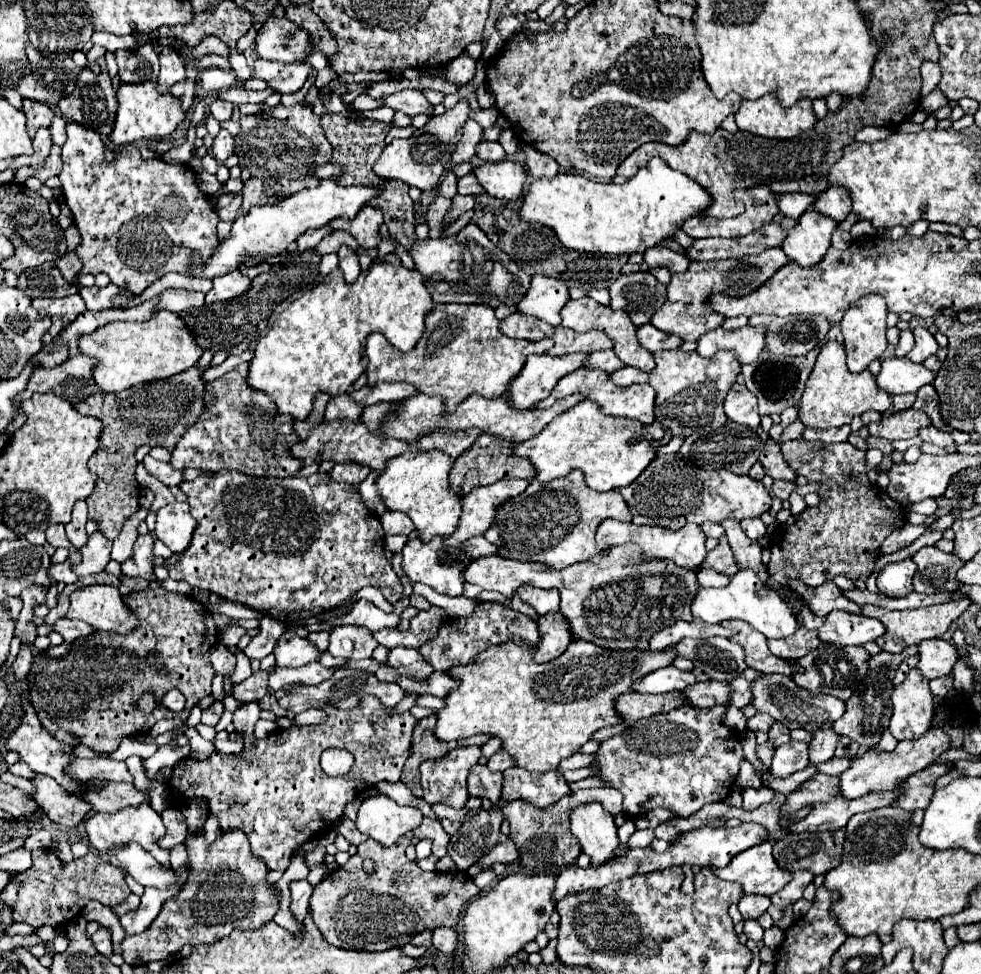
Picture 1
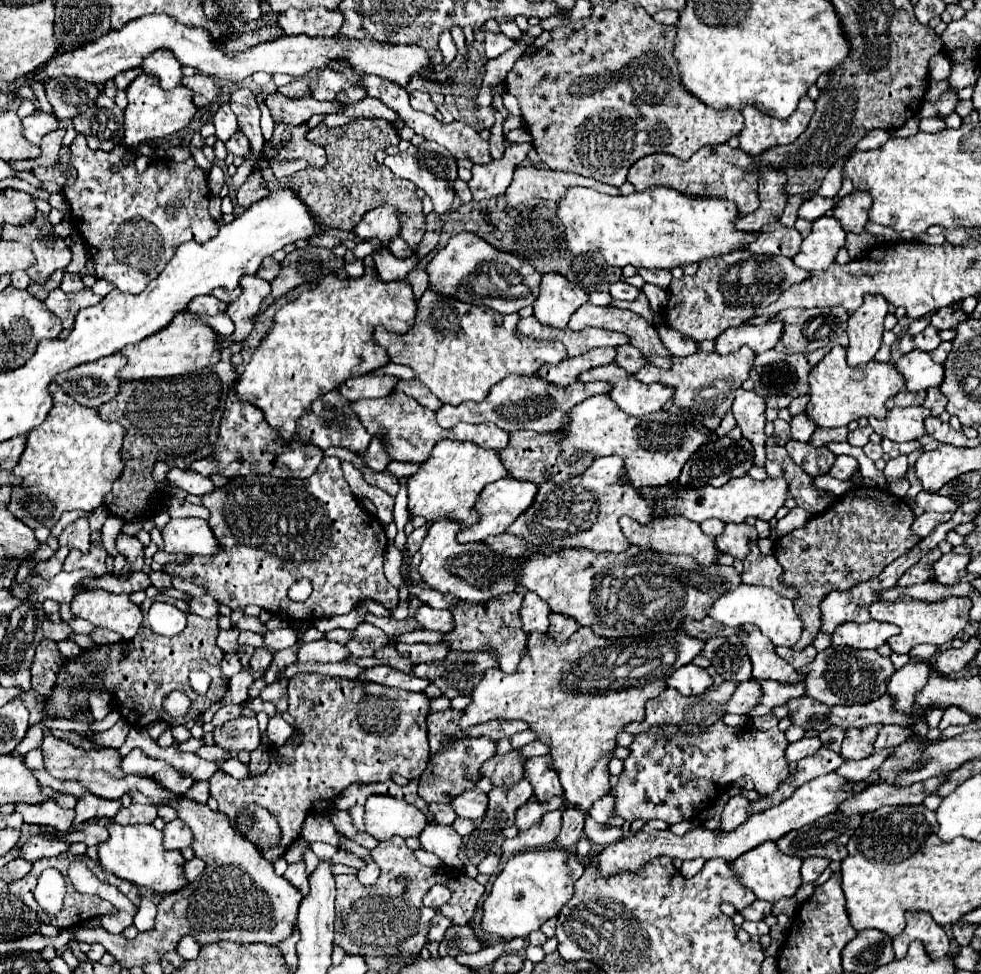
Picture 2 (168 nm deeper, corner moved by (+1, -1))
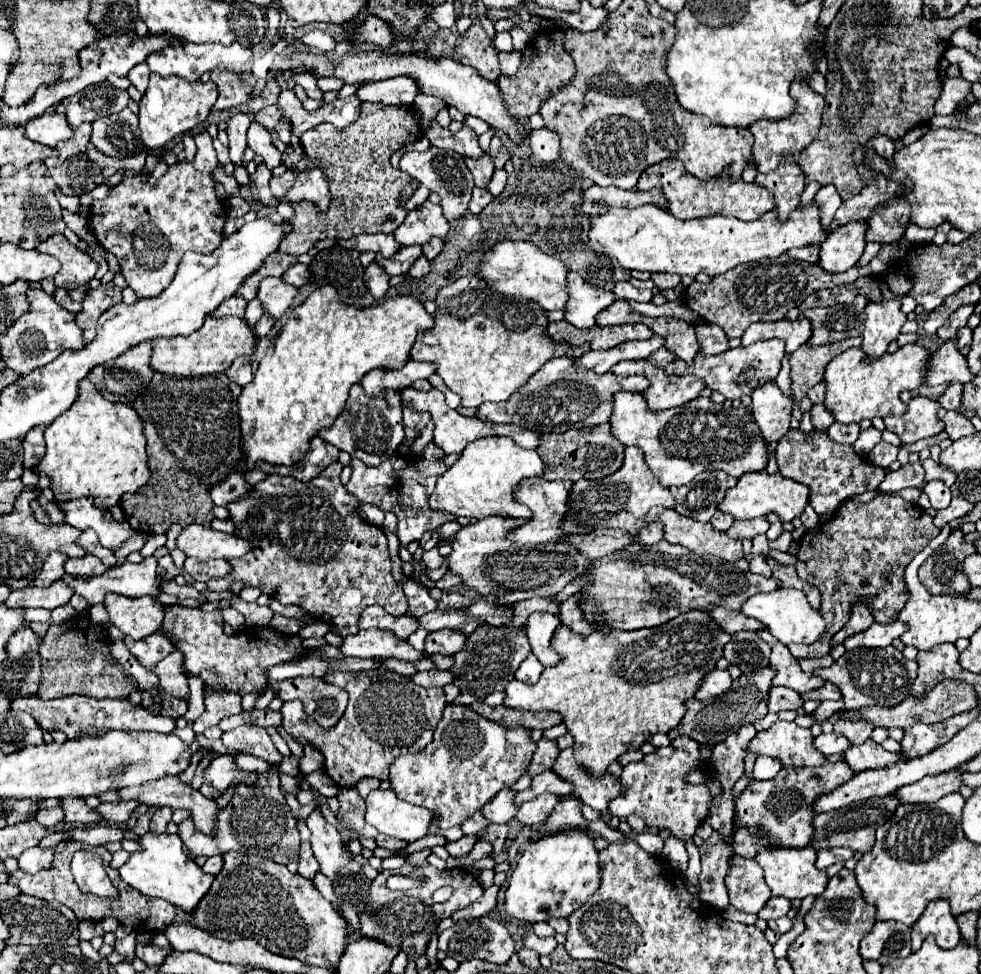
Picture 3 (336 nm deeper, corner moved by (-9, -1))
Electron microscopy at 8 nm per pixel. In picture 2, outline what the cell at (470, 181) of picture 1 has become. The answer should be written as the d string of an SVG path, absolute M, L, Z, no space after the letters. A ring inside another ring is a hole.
M512 143L502 159L492 161L488 165L474 165L472 179L468 181L472 199L484 201L502 195L512 183L514 169L528 157L530 147L530 143Z

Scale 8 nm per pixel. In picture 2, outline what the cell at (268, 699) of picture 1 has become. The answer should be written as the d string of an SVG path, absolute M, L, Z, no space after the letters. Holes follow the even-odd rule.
M278 677L274 683L266 685L266 687L260 691L262 701L274 703L274 707L276 707L278 713L284 713L284 711L286 711L286 699L288 699L288 697L286 697L286 685L288 685L288 681L282 679L282 677Z

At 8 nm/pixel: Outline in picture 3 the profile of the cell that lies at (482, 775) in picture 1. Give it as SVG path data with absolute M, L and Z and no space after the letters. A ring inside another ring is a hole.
M550 739L538 741L538 749L536 749L534 759L532 759L530 767L528 767L528 773L534 777L534 775L538 775L538 773L548 771L548 769L552 767L552 763L556 761L556 755L558 755L558 753L560 753L560 749L558 749L556 741L550 741Z

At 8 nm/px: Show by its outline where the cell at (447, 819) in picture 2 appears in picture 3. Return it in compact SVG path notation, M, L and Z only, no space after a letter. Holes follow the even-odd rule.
M476 813L476 815L472 815L468 821L464 821L462 829L464 829L466 835L468 835L468 833L482 835L482 833L488 829L488 825L490 825L490 823L484 819L484 815L482 815L482 813Z

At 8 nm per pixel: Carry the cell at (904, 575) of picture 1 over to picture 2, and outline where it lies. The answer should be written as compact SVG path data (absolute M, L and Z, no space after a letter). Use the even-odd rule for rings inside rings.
M932 549L926 557L922 557L914 567L910 567L910 571L906 571L906 575L902 575L902 579L898 579L898 585L916 585L916 583L924 583L930 581L930 563L934 563L942 553L938 549Z

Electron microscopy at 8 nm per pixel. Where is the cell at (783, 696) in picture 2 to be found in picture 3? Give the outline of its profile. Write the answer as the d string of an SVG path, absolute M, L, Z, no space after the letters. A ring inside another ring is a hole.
M824 683L824 687L820 687L818 691L810 691L810 693L804 693L802 695L802 699L804 701L808 701L808 699L818 699L818 701L826 701L826 699L842 699L842 695L840 695L840 689L838 687L834 687L832 683Z

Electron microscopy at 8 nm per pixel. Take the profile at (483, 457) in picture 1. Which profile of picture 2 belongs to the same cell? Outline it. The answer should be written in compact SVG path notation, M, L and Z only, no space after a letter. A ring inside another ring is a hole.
M510 431L510 443L508 443L508 447L500 449L498 455L502 455L502 463L508 469L508 475L512 479L530 481L536 485L544 483L544 481L560 483L562 479L582 473L594 461L592 455L586 455L578 463L566 465L560 457L560 449L556 445L556 439L558 439L558 435L554 435L554 433L550 435L550 433L536 433L536 431Z

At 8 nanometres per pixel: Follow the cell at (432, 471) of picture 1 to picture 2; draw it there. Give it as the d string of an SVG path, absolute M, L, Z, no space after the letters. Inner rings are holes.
M446 439L432 449L432 455L420 465L420 469L408 477L408 509L410 515L420 515L426 521L434 523L438 519L454 519L468 529L478 515L474 503L484 485L506 477L508 471L498 459L498 451L480 449L470 441Z

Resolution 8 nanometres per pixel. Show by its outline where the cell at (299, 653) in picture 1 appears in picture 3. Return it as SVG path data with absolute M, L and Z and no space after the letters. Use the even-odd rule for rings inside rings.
M362 629L356 635L348 635L340 645L340 651L346 657L370 657L370 659L406 659L406 661L420 661L430 657L426 651L416 651L410 647L406 639L396 637L388 629Z

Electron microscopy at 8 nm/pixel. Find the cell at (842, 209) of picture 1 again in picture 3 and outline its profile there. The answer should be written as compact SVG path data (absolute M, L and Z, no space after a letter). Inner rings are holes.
M894 199L884 207L878 207L872 219L868 219L868 241L888 245L904 237L910 223L910 203L906 199Z

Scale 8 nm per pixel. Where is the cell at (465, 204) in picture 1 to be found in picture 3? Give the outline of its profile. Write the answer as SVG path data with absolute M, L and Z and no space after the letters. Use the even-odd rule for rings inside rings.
M422 255L416 263L414 263L414 267L412 267L412 271L408 273L410 277L416 277L416 279L422 279L424 275L428 275L430 273L430 261Z

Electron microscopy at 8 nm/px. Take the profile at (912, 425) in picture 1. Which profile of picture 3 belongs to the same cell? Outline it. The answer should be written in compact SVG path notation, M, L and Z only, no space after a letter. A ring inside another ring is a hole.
M914 397L910 399L908 411L904 415L888 415L884 417L884 423L886 429L896 433L904 445L916 443L924 437L932 437L944 431L944 423L942 419L938 419L938 409L938 401L932 401L928 397Z

